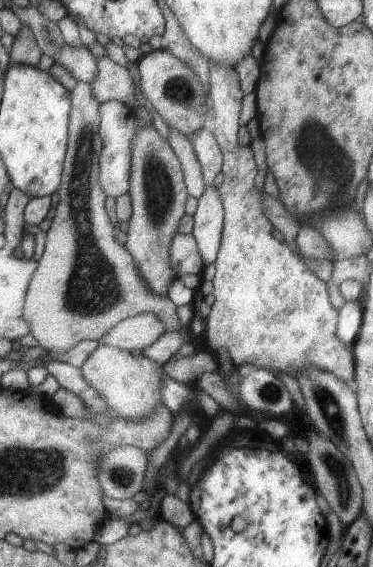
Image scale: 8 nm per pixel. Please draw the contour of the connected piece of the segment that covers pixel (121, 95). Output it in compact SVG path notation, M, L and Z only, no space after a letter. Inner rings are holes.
M107 55L96 57L96 65L96 79L89 83L93 86L93 94L101 101L118 100L129 107L136 105L129 66L114 63Z

